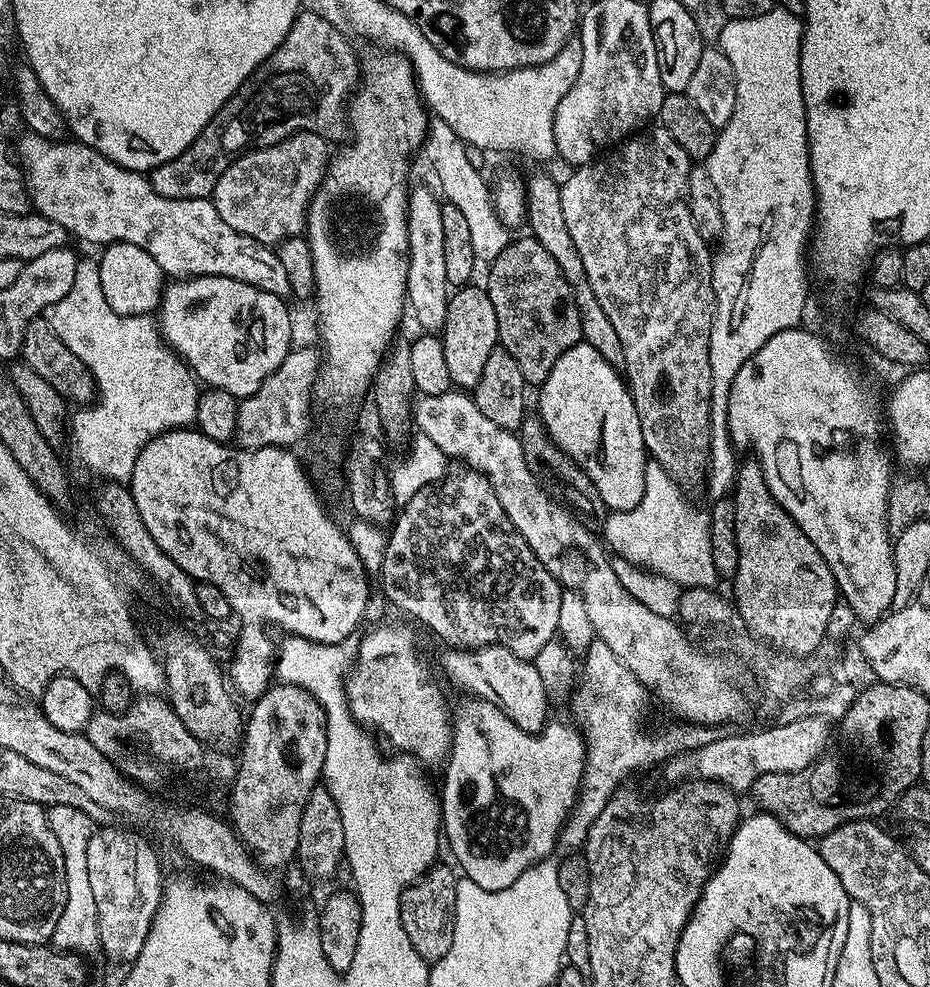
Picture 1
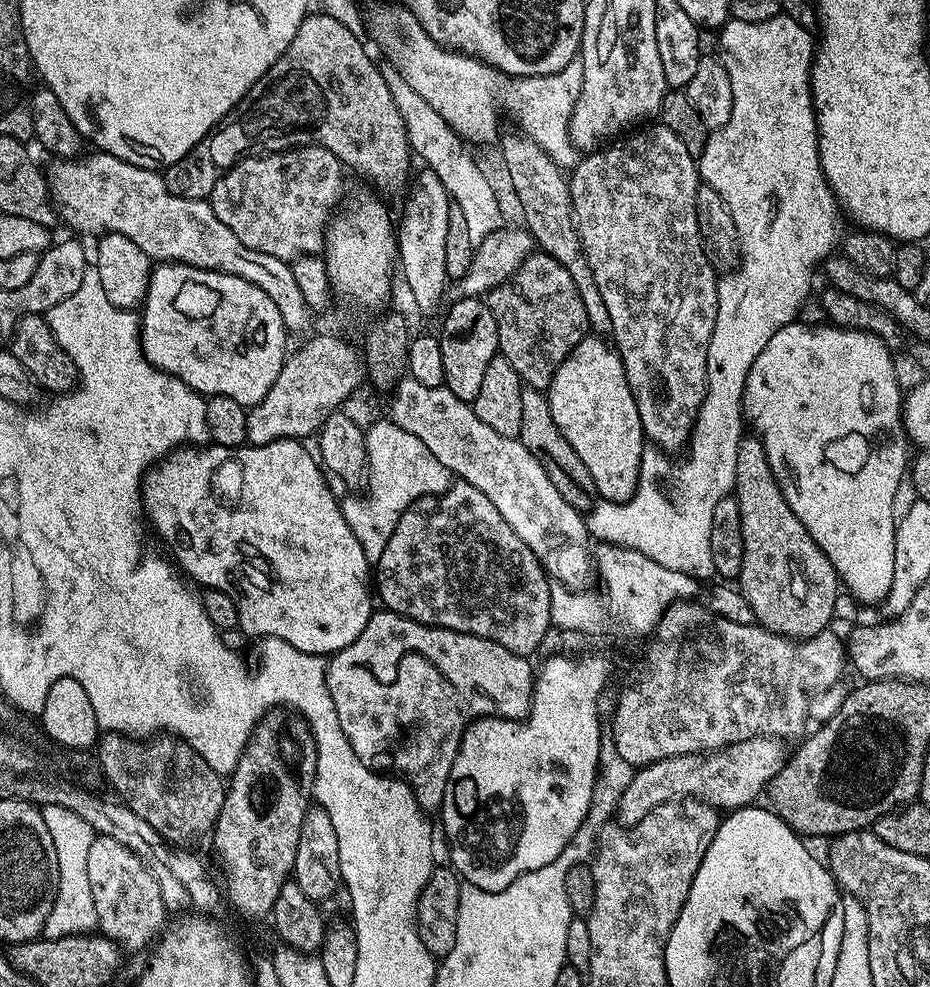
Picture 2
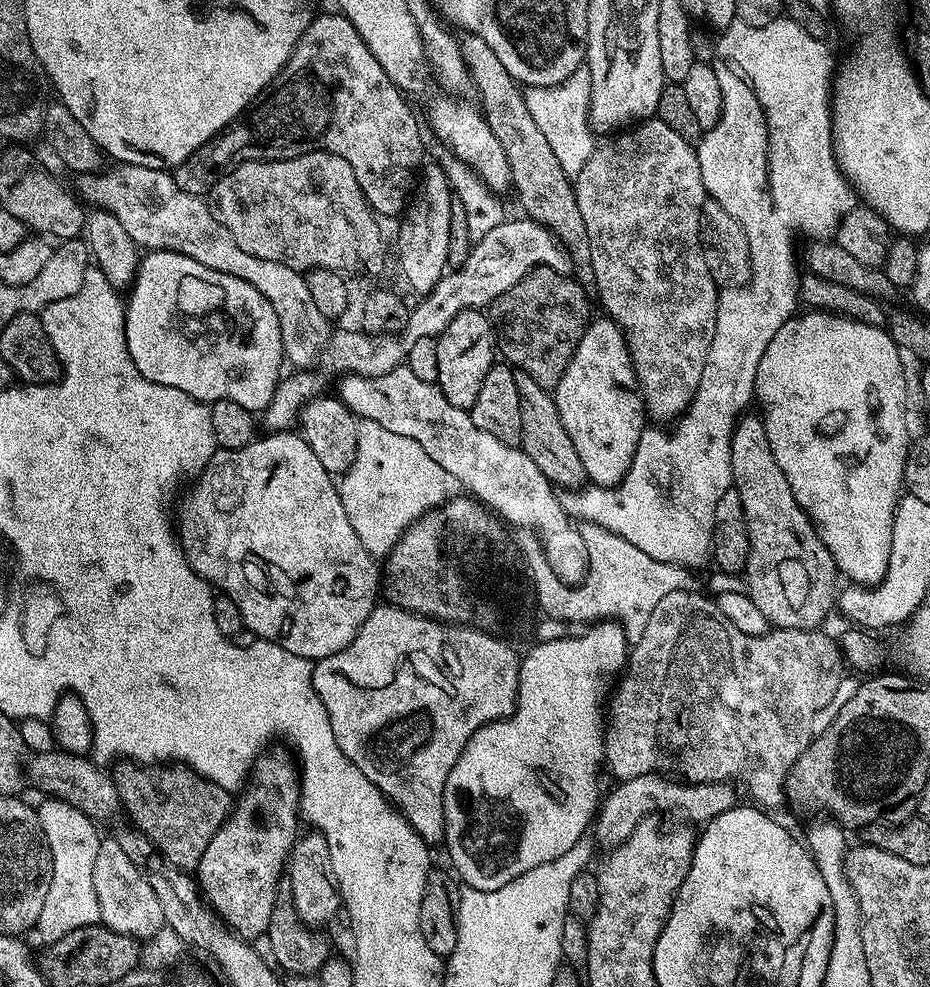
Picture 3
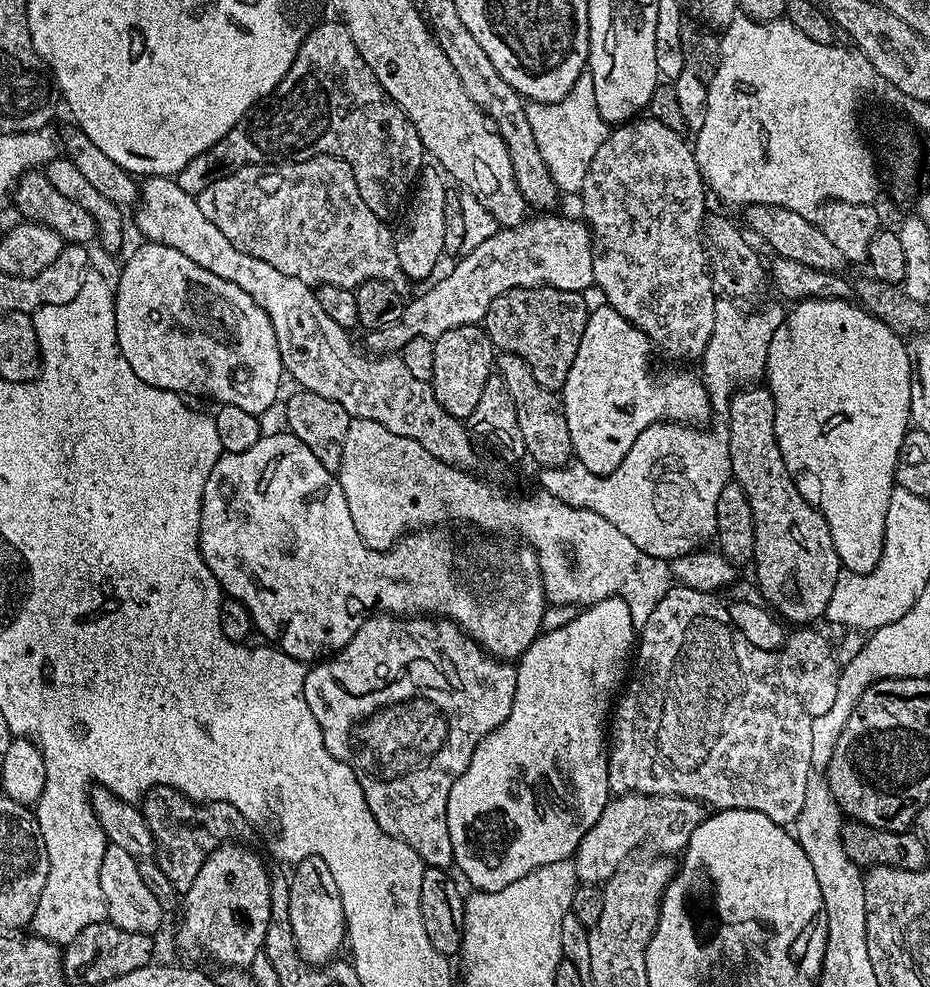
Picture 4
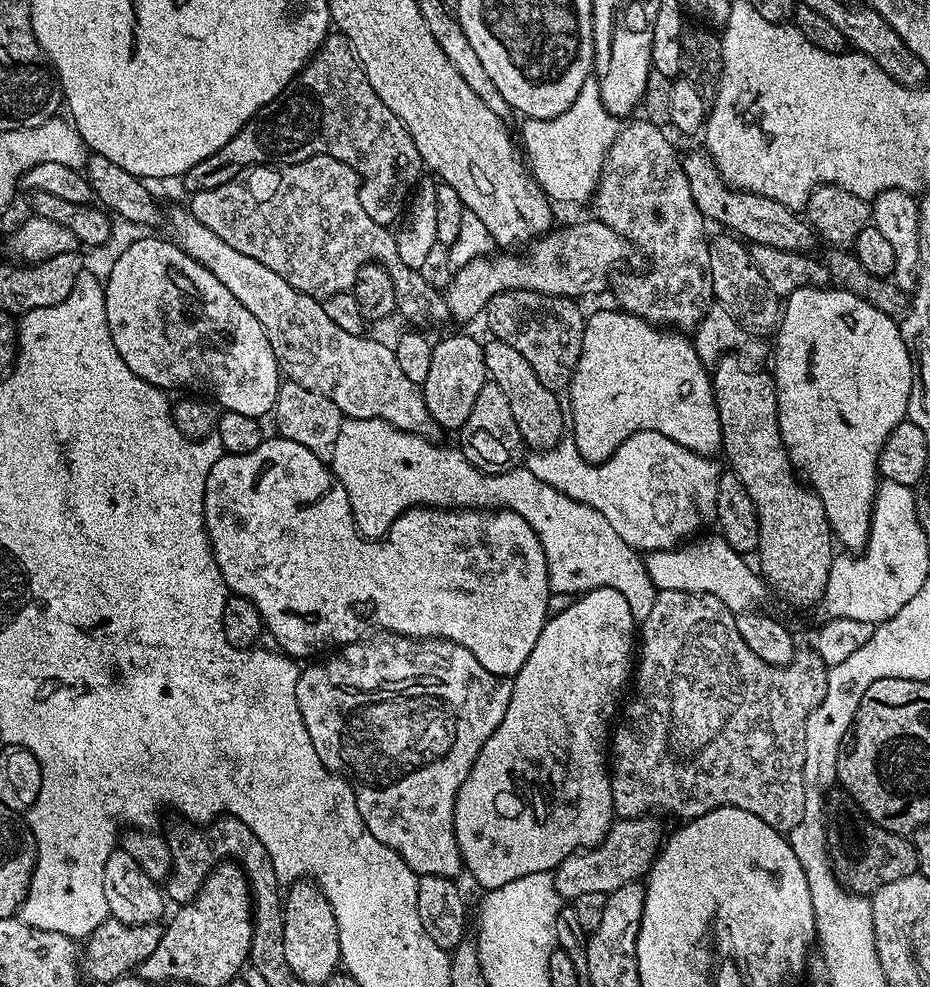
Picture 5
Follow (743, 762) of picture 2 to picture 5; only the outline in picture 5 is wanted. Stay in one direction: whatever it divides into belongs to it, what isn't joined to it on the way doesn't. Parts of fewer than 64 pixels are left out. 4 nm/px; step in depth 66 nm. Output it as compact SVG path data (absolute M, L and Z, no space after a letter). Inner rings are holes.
M620 818L613 823L604 835L601 844L595 848L575 852L558 865L554 870L554 886L556 893L565 901L571 902L578 898L578 894L602 894L607 896L609 892L618 890L622 886L639 881L645 875L646 869L651 865L658 849L662 844L660 836L660 824L656 818Z

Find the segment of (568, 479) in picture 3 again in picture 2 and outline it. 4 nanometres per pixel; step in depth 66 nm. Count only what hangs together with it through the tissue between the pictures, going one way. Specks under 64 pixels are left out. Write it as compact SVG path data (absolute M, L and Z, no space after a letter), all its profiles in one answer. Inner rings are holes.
M525 386L522 390L522 426L518 439L522 442L522 446L526 446L526 450L530 450L530 454L534 454L534 458L540 460L542 470L546 472L546 478L550 478L550 482L554 482L558 494L562 494L562 498L566 498L566 502L570 502L570 506L581 510L593 507L598 496L594 478L590 478L590 470L586 470L586 462L582 462L582 458L578 458L574 446L570 446L570 442L566 442L562 430L558 430L558 426L550 414L548 397L541 389Z

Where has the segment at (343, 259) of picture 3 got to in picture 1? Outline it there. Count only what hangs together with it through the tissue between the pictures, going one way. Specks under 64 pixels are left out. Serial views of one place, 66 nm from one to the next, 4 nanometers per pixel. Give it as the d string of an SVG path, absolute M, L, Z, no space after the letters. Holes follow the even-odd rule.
M296 132L290 138L278 142L274 146L253 148L237 156L218 178L210 197L212 204L222 214L222 222L230 226L230 230L238 230L238 234L254 238L259 244L278 246L284 240L301 235L306 228L308 204L318 186L324 180L324 173L328 171L330 163L329 141L313 132Z

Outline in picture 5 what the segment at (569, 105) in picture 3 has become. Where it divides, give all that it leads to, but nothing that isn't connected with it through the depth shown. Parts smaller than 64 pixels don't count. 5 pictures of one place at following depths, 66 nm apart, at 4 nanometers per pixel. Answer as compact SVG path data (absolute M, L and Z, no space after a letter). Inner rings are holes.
M595 78L582 82L582 90L578 90L578 98L558 118L549 120L528 120L528 133L522 140L522 152L532 173L533 180L544 190L549 201L561 200L564 204L580 204L583 200L591 201L596 194L596 184L600 181L600 171L604 168L604 159L608 156L614 138L620 133L621 125L617 117L611 116L602 102L602 94L598 90Z

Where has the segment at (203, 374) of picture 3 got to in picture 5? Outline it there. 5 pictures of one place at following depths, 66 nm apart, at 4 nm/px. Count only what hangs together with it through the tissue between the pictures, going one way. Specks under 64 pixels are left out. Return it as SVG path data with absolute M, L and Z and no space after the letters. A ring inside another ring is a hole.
M144 234L141 240L126 245L121 250L120 257L113 262L112 269L108 272L108 280L106 276L103 281L106 322L110 326L110 338L114 338L114 346L118 346L118 354L122 354L122 362L130 366L135 376L150 382L158 389L193 388L196 391L193 393L203 394L205 397L213 396L213 398L208 398L215 401L221 409L238 414L250 414L257 418L264 418L267 412L269 415L276 407L276 395L282 383L282 373L274 358L274 350L270 350L270 338L266 338L266 330L262 330L262 322L258 322L258 318L254 318L254 314L250 314L250 310L246 310L246 306L242 306L242 302L238 302L238 298L234 298L234 294L230 294L230 290L226 290L226 286L222 286L222 282L214 278L214 274L210 274L210 270L206 270L206 266L202 266L197 260L187 256L171 239L159 240L158 237L152 235L156 234Z

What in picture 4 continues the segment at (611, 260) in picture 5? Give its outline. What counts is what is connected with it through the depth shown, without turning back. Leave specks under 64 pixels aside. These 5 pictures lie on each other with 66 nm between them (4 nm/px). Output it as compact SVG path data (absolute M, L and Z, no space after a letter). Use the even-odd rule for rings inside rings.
M540 214L537 220L533 218L525 219L523 224L519 224L516 228L500 228L493 236L486 238L486 242L482 242L482 246L474 246L474 250L464 252L463 255L455 261L456 264L444 277L441 278L437 284L429 283L421 296L416 296L413 300L409 299L402 310L402 318L398 318L392 324L386 325L384 328L374 328L367 333L368 336L364 340L363 347L372 354L398 354L406 346L406 342L410 342L410 338L426 338L430 341L436 341L442 334L446 334L446 330L454 330L458 326L466 326L467 324L480 324L483 321L486 310L490 310L490 302L494 302L494 298L498 298L502 294L506 294L515 288L557 288L558 290L566 290L567 292L578 292L581 294L587 293L587 288L590 289L594 284L594 262L592 257L594 255L594 241L592 233L583 219L571 220L568 216L552 216L556 214Z

